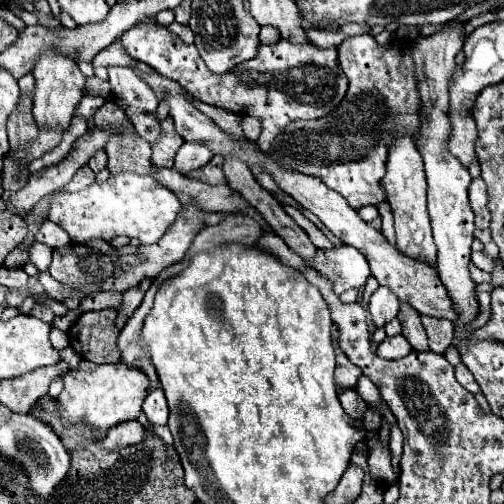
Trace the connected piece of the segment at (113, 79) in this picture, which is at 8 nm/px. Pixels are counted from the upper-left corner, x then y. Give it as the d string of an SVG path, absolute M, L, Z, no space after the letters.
M108 68L112 100L126 112L132 120L134 130L150 144L154 144L162 134L160 122L156 120L158 98L146 82L142 82L132 68Z

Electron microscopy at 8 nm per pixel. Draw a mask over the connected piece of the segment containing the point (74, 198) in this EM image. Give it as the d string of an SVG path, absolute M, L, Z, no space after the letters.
M124 172L120 176L110 176L106 182L80 190L80 192L58 192L52 198L48 220L66 230L72 242L84 244L88 240L106 240L110 242L116 236L138 238L140 244L154 244L164 236L164 232L178 218L182 204L180 200L150 174L140 176Z

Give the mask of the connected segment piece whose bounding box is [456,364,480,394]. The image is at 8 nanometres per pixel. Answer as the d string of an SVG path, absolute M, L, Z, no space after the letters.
M458 364L458 366L456 366L456 380L458 380L468 392L472 392L472 394L478 394L478 392L480 392L480 388L478 388L472 372L470 372L464 364Z

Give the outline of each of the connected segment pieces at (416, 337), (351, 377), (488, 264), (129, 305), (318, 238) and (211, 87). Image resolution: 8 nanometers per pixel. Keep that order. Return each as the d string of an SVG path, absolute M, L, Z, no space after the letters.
M400 302L400 312L396 316L402 324L402 334L410 342L414 350L428 350L428 336L424 332L424 326L420 322L420 314L406 302Z
M334 326L332 336L334 336L334 346L336 346L336 362L338 362L336 372L334 372L334 380L336 380L336 384L338 384L338 390L356 388L356 382L358 382L358 378L362 376L362 372L360 372L360 368L356 368L356 366L348 360L348 356L344 356L344 352L338 348L338 340L336 340L338 332L336 332L336 326Z
M474 252L474 254L472 254L472 262L474 262L480 270L484 270L484 272L494 272L494 268L496 268L496 260L490 258L490 256L486 256L484 252Z
M144 278L140 284L136 284L134 288L126 290L124 292L124 300L122 300L122 310L132 314L136 310L136 306L140 306L140 302L142 302L146 290L150 288L150 284L152 284L152 278Z
M283 205L284 211L300 225L302 229L308 234L310 240L316 248L333 248L335 245L325 236L325 234L318 229L309 219L296 208Z
M138 24L120 36L126 52L148 66L152 66L158 74L176 80L190 96L210 106L224 108L234 114L250 114L262 122L262 134L256 140L262 152L270 152L272 140L290 124L292 120L312 120L330 114L346 96L348 80L344 72L338 68L338 52L336 48L316 48L314 44L296 46L288 40L280 40L276 44L260 44L258 56L238 64L226 74L214 74L208 70L204 60L200 58L194 42L194 34L188 26L168 24L168 32L176 34L168 36L158 24Z

